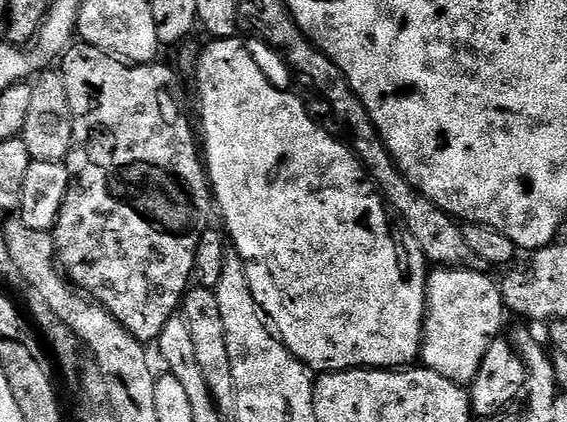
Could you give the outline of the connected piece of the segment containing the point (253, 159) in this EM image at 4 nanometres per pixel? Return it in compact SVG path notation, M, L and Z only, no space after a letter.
M234 38L232 40L210 39L208 43L209 45L202 50L201 57L197 60L197 80L201 83L201 128L199 124L199 132L203 137L203 163L207 169L213 199L216 207L219 209L219 216L221 212L222 218L225 219L226 229L224 228L224 231L227 233L232 247L233 244L237 247L234 248L236 255L240 256L241 259L245 261L247 282L251 286L251 294L255 294L255 302L259 302L259 306L269 316L269 320L273 324L277 335L280 336L282 342L285 343L289 353L314 373L324 374L326 372L346 372L348 368L387 368L390 370L400 370L406 366L412 365L421 355L421 334L425 330L425 286L427 283L427 261L425 259L425 255L420 252L417 247L409 246L409 249L407 249L401 256L401 244L395 237L393 237L393 232L389 229L390 213L387 211L387 205L385 201L381 199L377 189L374 188L373 182L369 179L365 169L362 168L361 161L353 155L352 147L345 142L340 144L340 142L337 141L327 129L320 128L320 126L317 125L311 117L309 117L309 112L305 109L304 102L301 101L295 93L284 92L283 89L276 88L276 86L269 81L268 74L265 73L259 65L257 65L256 58L249 53L248 46L241 41L241 38Z

